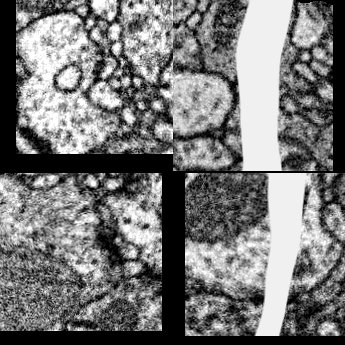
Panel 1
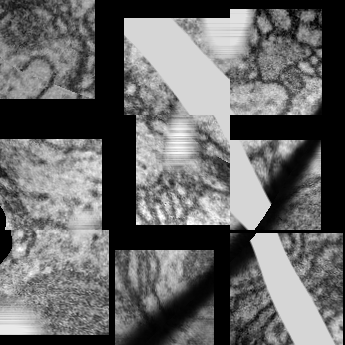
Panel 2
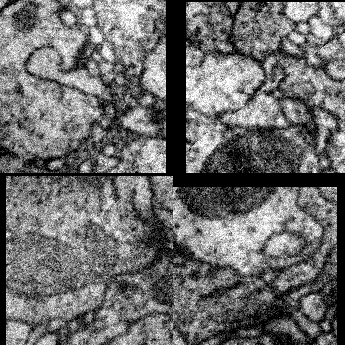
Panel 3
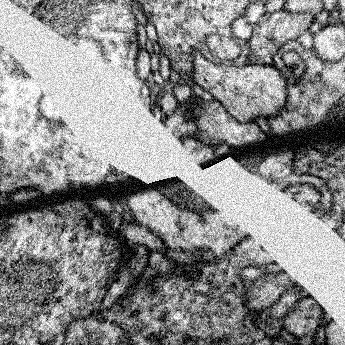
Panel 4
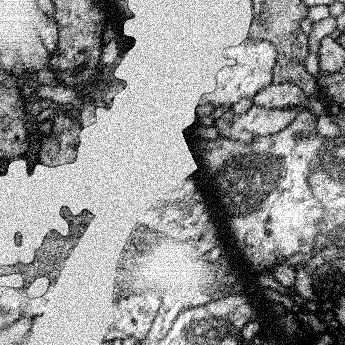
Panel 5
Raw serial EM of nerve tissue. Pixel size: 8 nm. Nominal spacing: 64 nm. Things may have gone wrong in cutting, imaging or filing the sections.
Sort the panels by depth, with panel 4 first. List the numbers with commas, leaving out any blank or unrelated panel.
4, 2, 3, 1, 5

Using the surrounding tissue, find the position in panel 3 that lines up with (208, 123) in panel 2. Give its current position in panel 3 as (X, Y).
(191, 91)

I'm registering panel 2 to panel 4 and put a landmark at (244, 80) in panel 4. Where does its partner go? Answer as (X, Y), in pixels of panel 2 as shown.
(254, 98)

